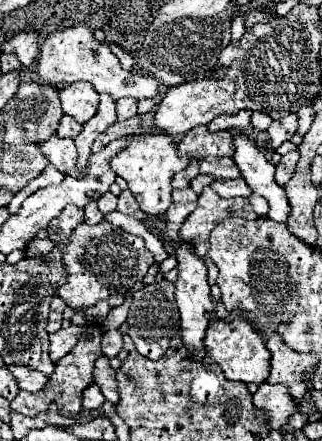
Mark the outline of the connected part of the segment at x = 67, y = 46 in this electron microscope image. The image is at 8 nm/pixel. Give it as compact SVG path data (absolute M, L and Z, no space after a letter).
M77 25L71 29L61 29L51 33L45 43L41 45L41 57L37 61L37 71L43 81L49 83L77 83L87 81L95 87L97 93L107 93L113 97L113 101L121 97L133 97L137 101L141 99L153 99L159 93L159 81L151 76L125 71L119 65L119 59L111 53L111 49L105 43L95 41L93 31L87 25Z

